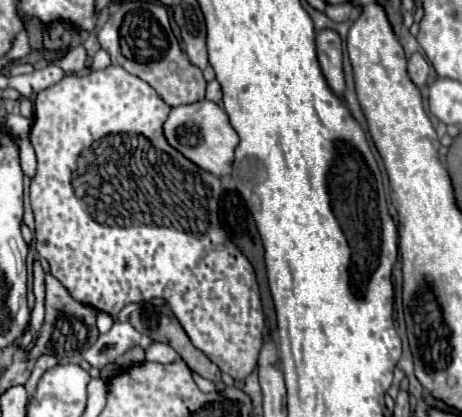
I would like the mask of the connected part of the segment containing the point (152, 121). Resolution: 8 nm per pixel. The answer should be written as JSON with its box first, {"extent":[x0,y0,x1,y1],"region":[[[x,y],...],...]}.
{"extent":[29,65,265,379],"region":[[[109,65],[101,71],[91,71],[83,77],[67,75],[57,85],[41,91],[35,97],[35,121],[31,127],[31,143],[37,155],[37,173],[29,185],[31,209],[35,215],[35,233],[37,233],[37,251],[43,259],[49,261],[51,273],[71,291],[71,295],[95,307],[97,311],[109,313],[117,317],[117,313],[129,303],[143,303],[151,299],[165,299],[171,307],[173,315],[179,319],[181,327],[189,335],[191,343],[201,349],[223,373],[229,373],[233,379],[245,379],[253,373],[257,365],[257,355],[263,345],[263,329],[265,329],[265,315],[259,299],[259,287],[255,283],[255,297],[253,297],[253,265],[249,259],[239,251],[235,241],[227,235],[219,221],[219,197],[221,197],[221,181],[213,173],[197,167],[189,161],[183,153],[171,147],[163,133],[163,123],[169,117],[171,107],[157,95],[157,91],[145,83],[143,79],[131,75],[119,65]]]}

